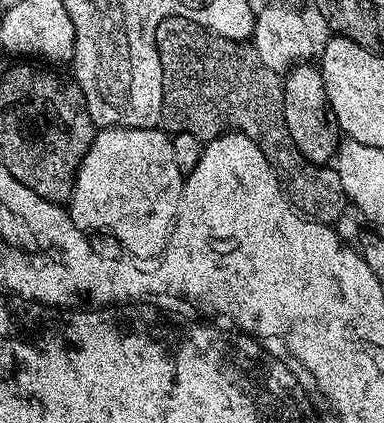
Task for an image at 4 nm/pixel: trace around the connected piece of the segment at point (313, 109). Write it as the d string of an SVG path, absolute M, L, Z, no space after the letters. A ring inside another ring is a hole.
M299 63L285 74L282 82L282 94L284 95L284 119L288 123L288 135L292 135L292 143L300 147L300 151L313 165L326 165L335 160L340 144L340 130L337 121L330 112L328 95L324 91L324 79L322 70L314 63Z

